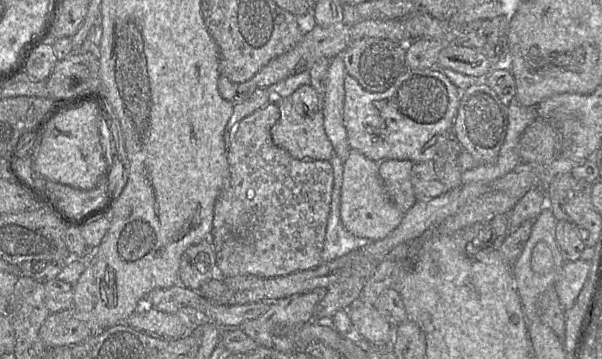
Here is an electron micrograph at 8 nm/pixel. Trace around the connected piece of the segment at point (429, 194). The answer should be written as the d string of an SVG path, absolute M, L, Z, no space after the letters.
M433 160L414 163L411 183L417 200L433 199L448 191L435 172Z

